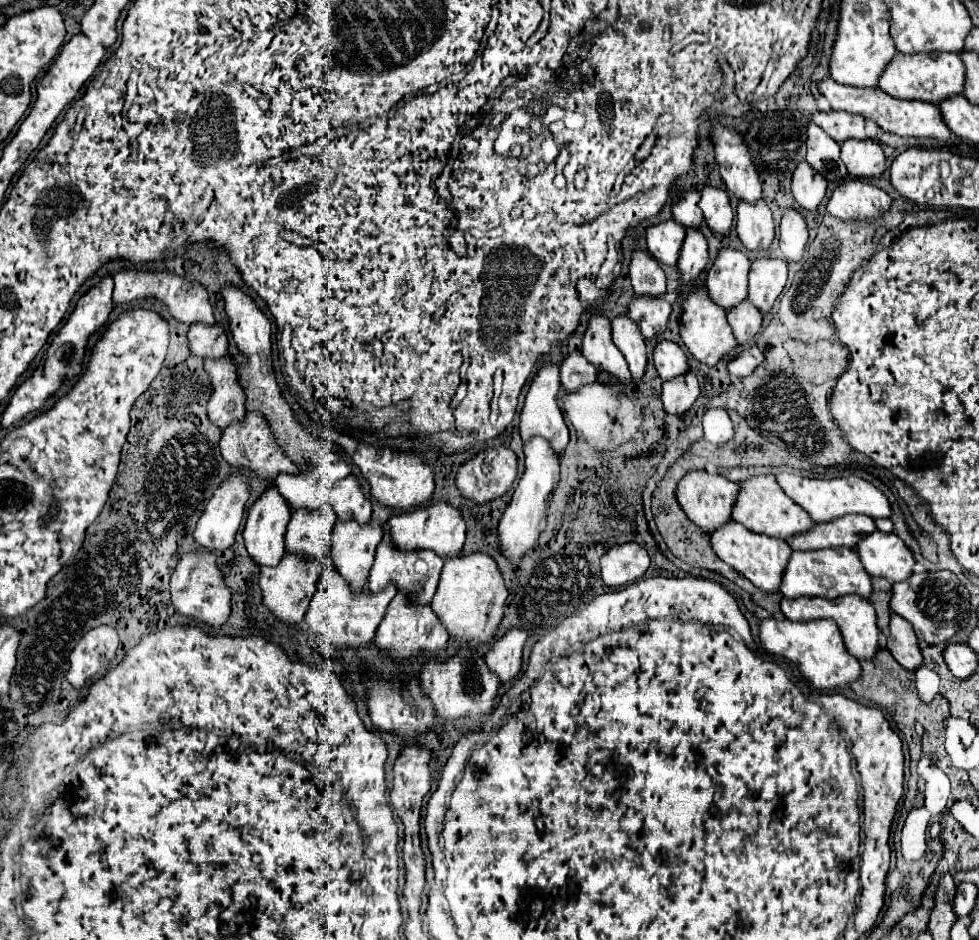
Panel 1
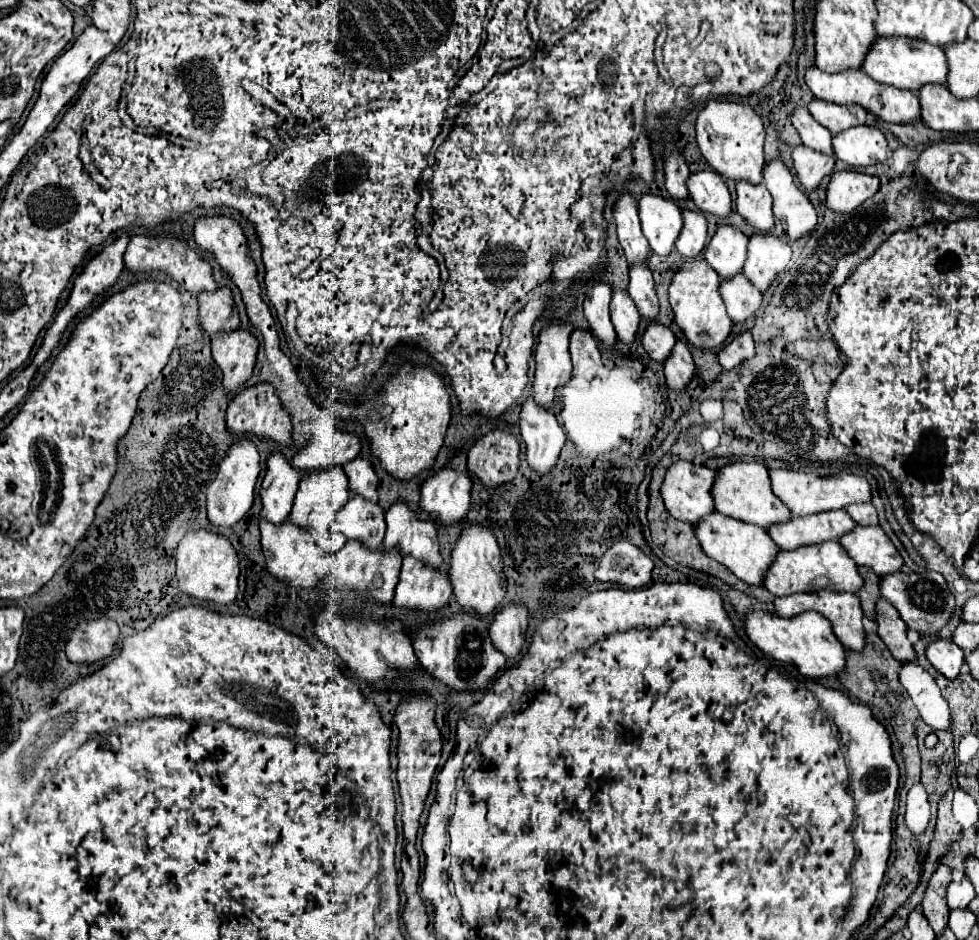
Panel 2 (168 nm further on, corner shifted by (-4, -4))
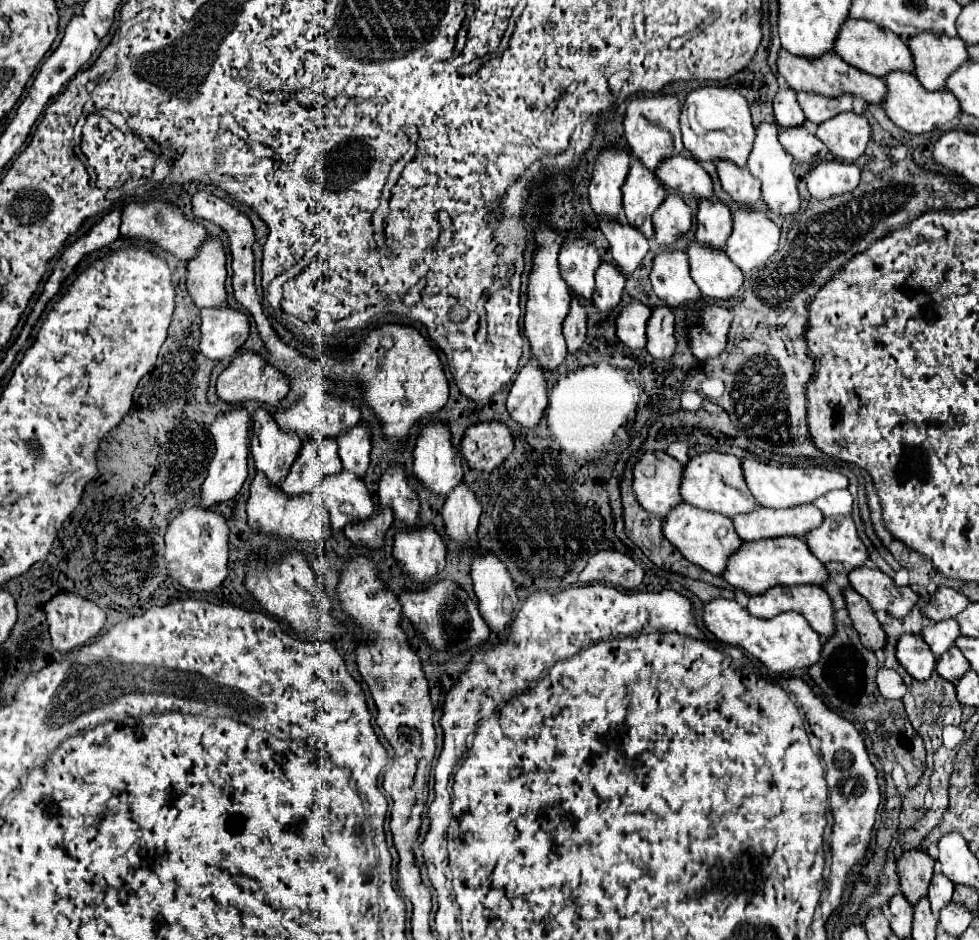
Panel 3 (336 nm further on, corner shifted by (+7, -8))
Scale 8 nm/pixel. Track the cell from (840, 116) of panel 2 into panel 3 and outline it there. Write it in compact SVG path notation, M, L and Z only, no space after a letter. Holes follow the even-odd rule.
M806 92L798 94L798 104L812 124L822 124L822 120L830 120L832 116L850 112L852 100L854 98L848 94L844 94L840 98L824 98L824 96L806 94Z

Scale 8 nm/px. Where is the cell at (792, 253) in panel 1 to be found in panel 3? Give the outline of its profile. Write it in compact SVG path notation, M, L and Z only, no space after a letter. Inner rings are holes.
M762 122L756 128L756 140L754 140L754 148L748 158L748 170L752 172L752 176L756 176L762 182L762 200L764 200L766 208L784 218L800 212L800 196L798 196L798 188L796 188L798 180L794 176L792 164L794 164L792 156L778 142L776 124Z

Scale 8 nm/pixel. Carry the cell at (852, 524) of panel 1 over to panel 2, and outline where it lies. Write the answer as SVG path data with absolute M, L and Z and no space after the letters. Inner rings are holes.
M831 510L831 512L817 512L809 516L789 518L787 522L771 524L767 534L771 540L783 548L799 548L805 544L819 544L825 540L837 540L839 536L851 532L857 524L845 510Z

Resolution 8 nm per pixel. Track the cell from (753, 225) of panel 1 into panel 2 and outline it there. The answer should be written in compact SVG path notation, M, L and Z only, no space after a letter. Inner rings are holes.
M737 182L737 212L755 232L769 232L773 228L775 216L771 212L771 194L763 184Z

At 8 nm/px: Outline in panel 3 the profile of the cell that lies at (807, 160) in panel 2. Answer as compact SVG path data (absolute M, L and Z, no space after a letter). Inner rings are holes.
M806 126L782 130L778 140L782 148L794 158L796 164L816 164L826 160L828 148Z

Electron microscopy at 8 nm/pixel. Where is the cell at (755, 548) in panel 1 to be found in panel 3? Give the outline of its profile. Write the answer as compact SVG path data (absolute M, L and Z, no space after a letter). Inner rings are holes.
M686 502L678 504L664 518L662 530L664 530L664 536L682 552L686 560L690 560L692 564L698 564L700 568L708 570L714 576L724 576L724 568L730 556L736 554L736 550L740 550L740 544L742 544L740 536L736 536L736 528L730 518L714 512L704 512Z

